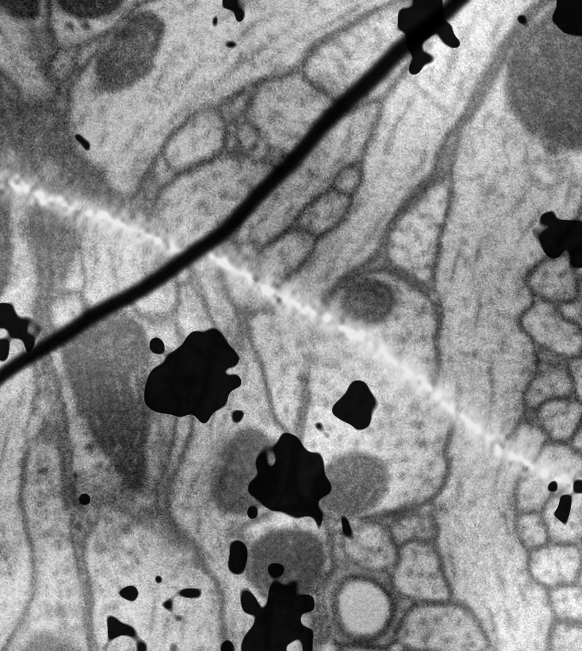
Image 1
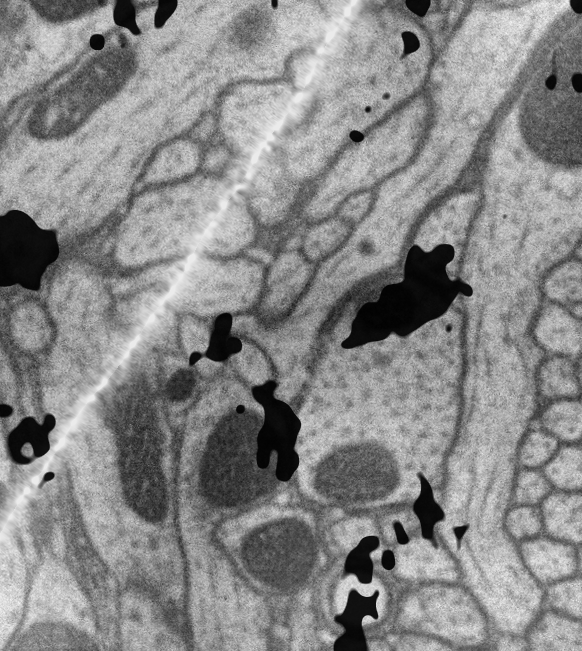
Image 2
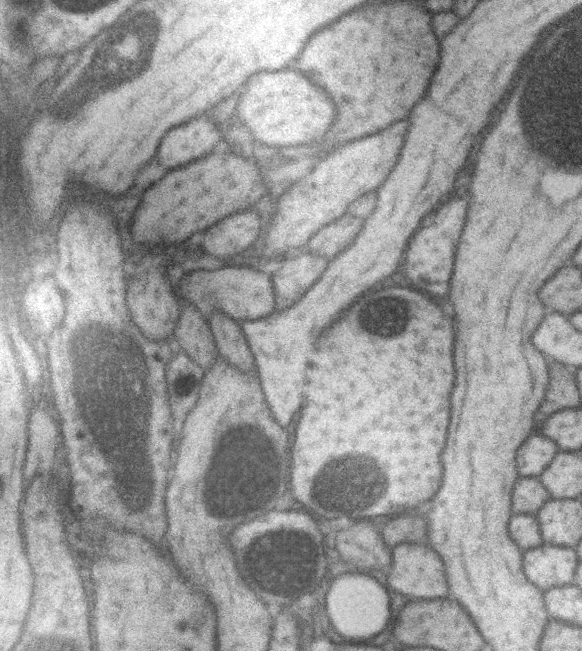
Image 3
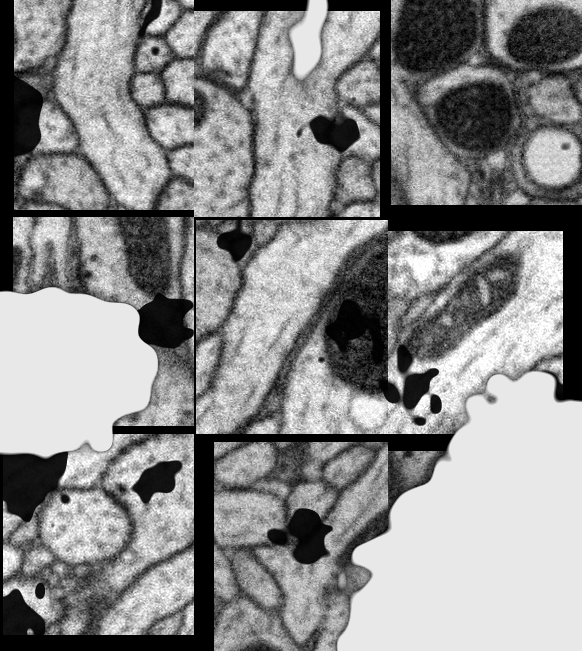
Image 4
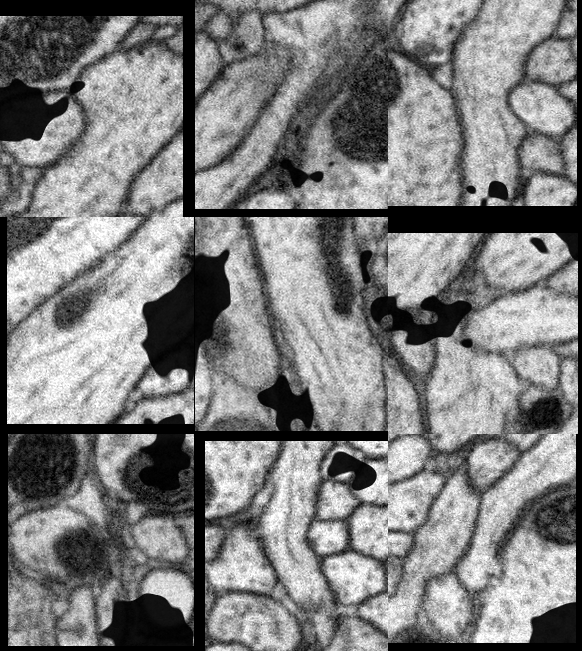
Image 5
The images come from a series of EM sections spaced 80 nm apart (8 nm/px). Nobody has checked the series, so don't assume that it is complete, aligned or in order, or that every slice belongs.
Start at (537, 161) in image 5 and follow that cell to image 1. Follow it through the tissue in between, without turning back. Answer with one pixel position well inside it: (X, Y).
(552, 380)

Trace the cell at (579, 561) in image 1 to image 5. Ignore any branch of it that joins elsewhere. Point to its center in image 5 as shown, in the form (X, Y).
(353, 578)

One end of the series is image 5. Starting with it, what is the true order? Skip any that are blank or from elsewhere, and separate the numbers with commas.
5, 2, 4, 3, 1

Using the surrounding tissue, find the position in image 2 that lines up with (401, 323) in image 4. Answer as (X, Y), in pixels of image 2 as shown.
(27, 101)

